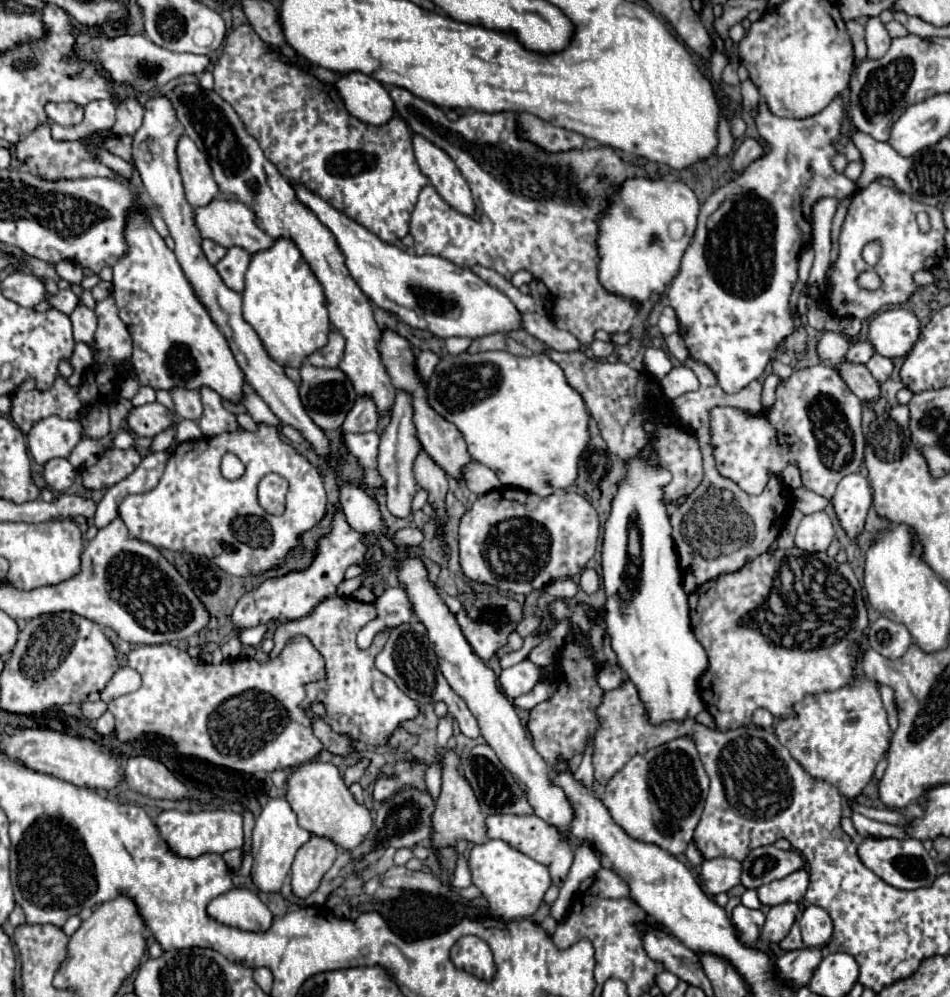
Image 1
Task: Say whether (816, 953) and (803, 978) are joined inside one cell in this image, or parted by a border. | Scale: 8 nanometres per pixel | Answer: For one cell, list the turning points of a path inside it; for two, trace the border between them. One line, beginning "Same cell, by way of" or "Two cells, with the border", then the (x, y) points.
Same cell, by way of (803, 962)

